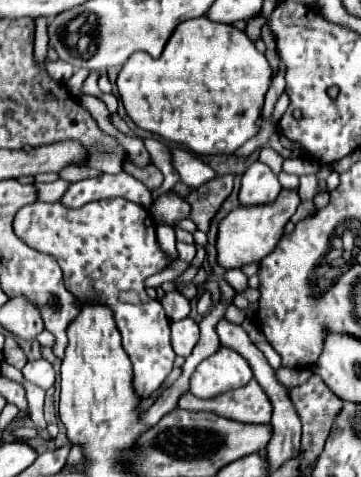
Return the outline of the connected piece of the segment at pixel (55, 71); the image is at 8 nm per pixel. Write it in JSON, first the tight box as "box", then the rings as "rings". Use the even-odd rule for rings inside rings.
{"box":[47,61,73,83],"rings":[[[47,61],[47,73],[51,75],[51,79],[63,83],[63,81],[67,81],[73,75],[73,67],[65,65],[63,61],[55,61],[55,63]]]}

